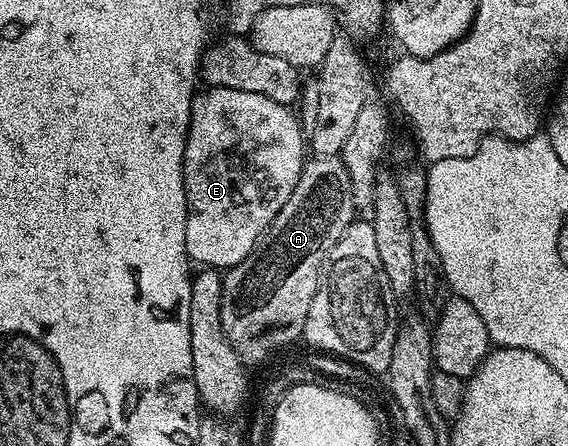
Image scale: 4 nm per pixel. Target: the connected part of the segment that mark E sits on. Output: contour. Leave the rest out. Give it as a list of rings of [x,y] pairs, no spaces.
[[[207,87],[196,94],[191,103],[191,124],[183,158],[187,194],[185,249],[192,264],[226,269],[245,261],[273,217],[277,217],[281,205],[289,201],[289,193],[293,193],[305,162],[305,131],[299,128],[291,110],[288,104],[269,101],[261,93],[245,93],[241,89]]]

